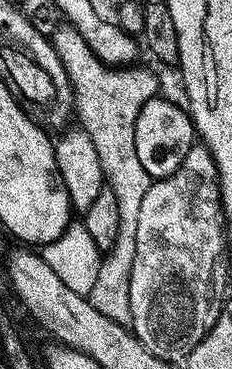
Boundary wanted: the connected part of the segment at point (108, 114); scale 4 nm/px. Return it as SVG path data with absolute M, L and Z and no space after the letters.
M70 24L60 25L53 35L53 43L57 56L61 56L61 64L65 64L65 72L69 76L71 87L75 89L74 109L77 111L77 118L83 121L80 122L82 129L92 137L93 145L101 158L106 185L113 192L113 196L117 196L117 205L121 211L121 233L117 235L117 244L111 249L111 253L104 257L103 267L97 276L97 284L93 284L93 292L89 297L93 308L97 308L101 316L107 316L117 324L130 327L129 280L133 276L133 256L137 256L137 220L141 217L141 203L144 202L145 196L149 196L149 188L153 181L137 156L137 120L141 116L141 108L145 108L145 104L160 97L159 78L147 70L105 65L100 58L93 56L89 44L81 40L81 32L77 32Z

